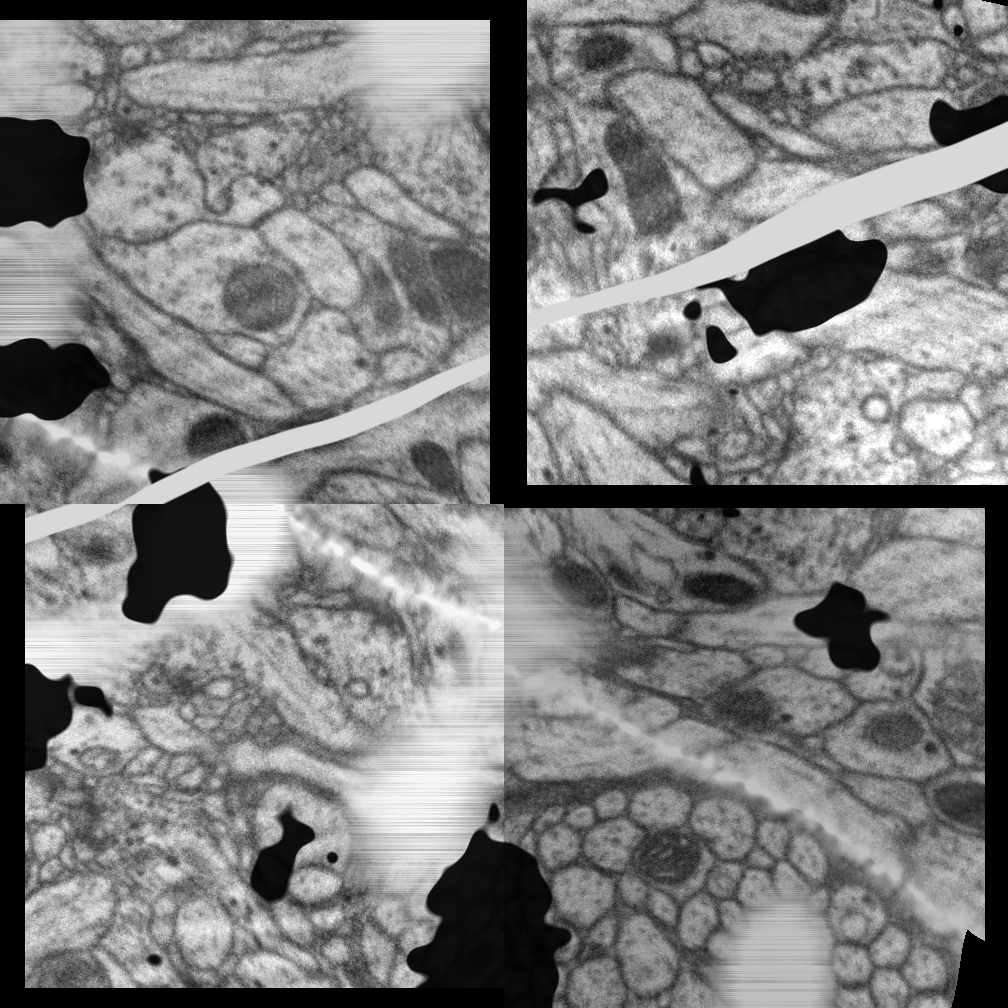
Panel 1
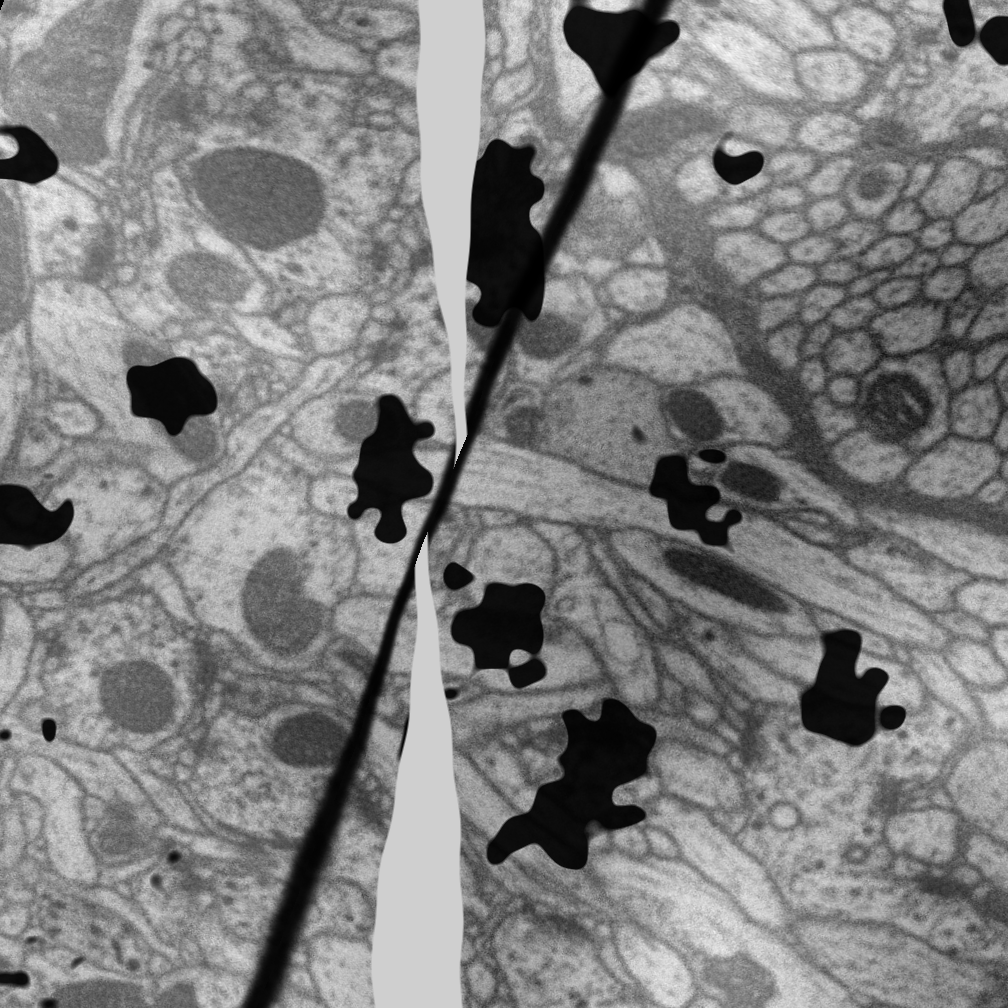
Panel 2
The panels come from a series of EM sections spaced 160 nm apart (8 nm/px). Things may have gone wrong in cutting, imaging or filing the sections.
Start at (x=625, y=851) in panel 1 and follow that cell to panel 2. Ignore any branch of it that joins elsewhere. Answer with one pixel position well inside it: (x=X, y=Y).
(x=904, y=401)

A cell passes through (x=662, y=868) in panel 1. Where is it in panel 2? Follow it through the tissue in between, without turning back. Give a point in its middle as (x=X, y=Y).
(x=975, y=411)

